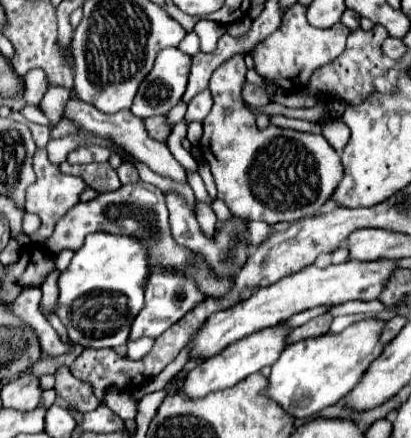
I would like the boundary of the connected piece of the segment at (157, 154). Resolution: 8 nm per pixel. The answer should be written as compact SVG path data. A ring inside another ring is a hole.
M71 98L71 100L65 104L65 108L63 108L63 118L71 120L79 130L85 130L85 132L91 132L91 134L97 134L97 136L101 136L101 138L107 138L107 140L115 142L121 150L125 150L127 154L131 154L131 156L135 156L137 160L145 162L145 164L147 164L151 170L155 170L157 174L169 176L169 178L173 178L173 180L177 180L177 182L185 182L185 180L187 180L185 168L173 158L173 154L169 152L167 144L149 138L149 134L147 134L147 130L145 130L145 126L143 126L143 120L137 118L137 116L133 116L131 110L117 112L117 114L109 116L109 114L97 112L97 108L93 108L91 104L85 104L85 102L77 100L77 98Z

